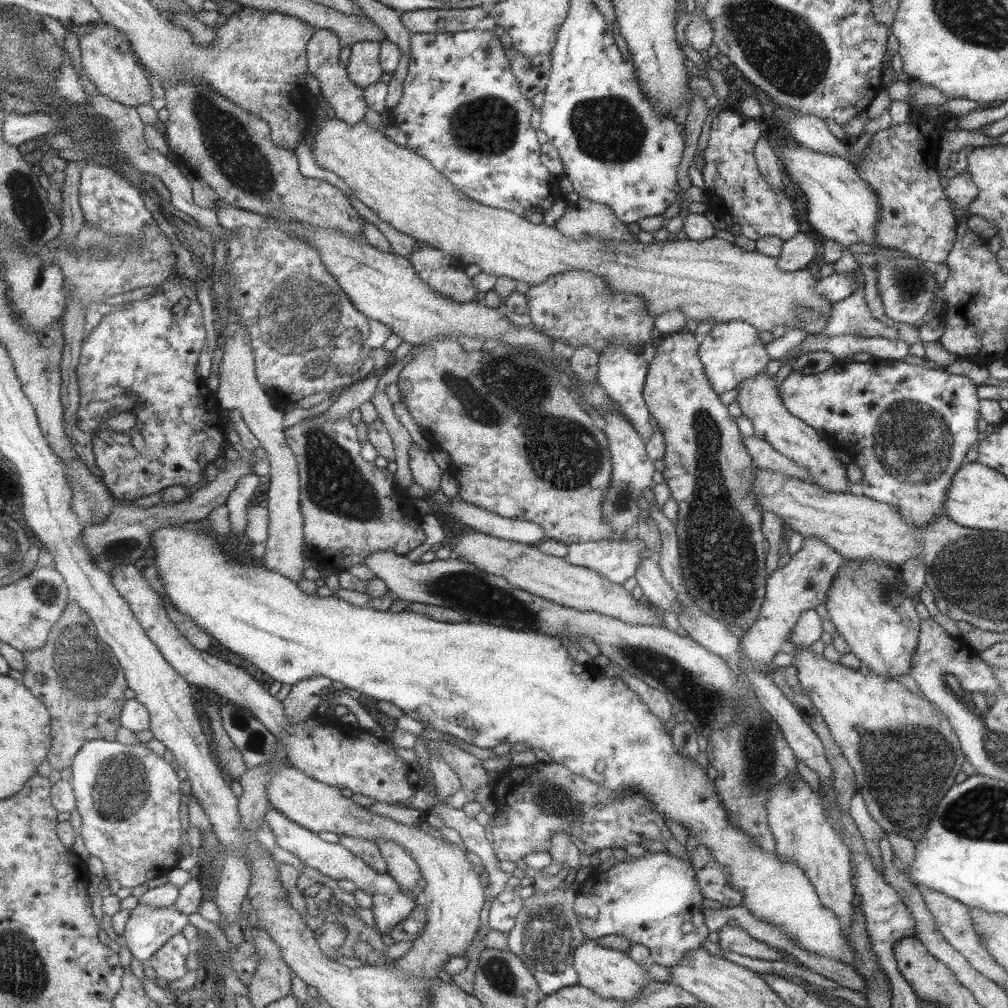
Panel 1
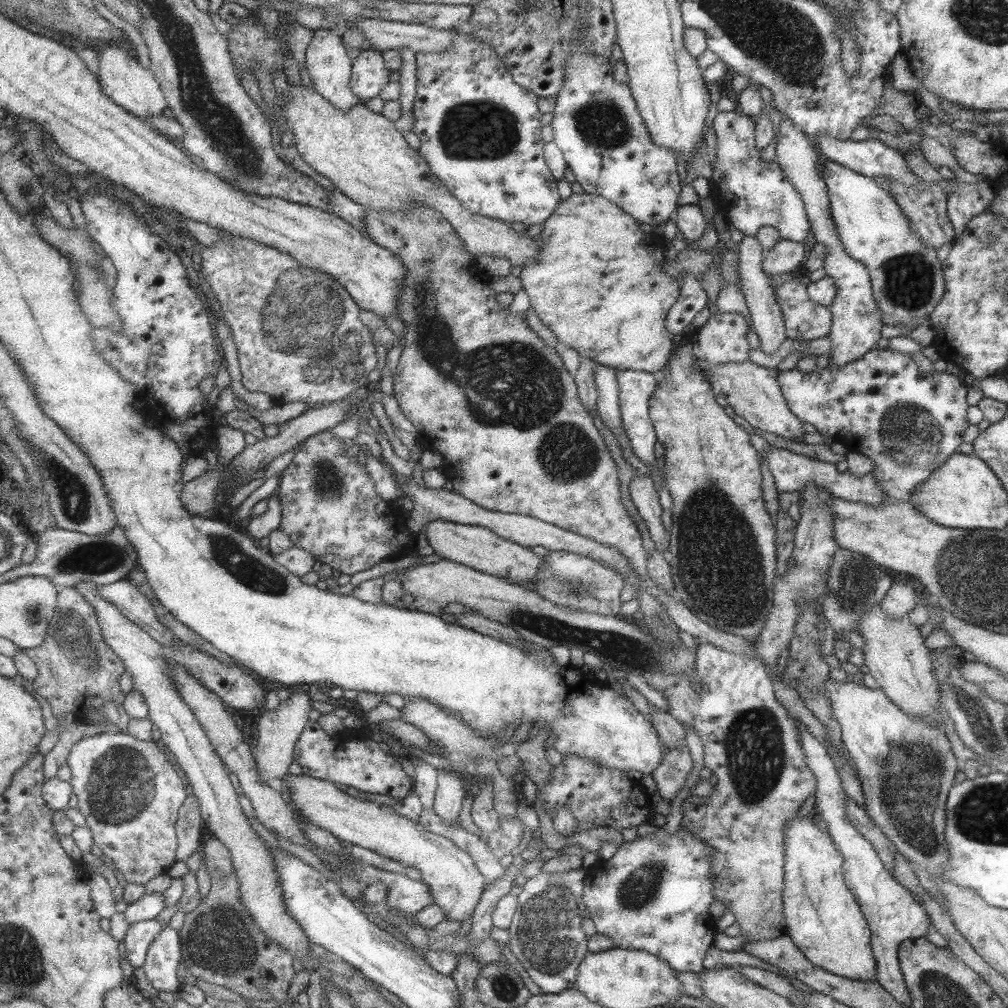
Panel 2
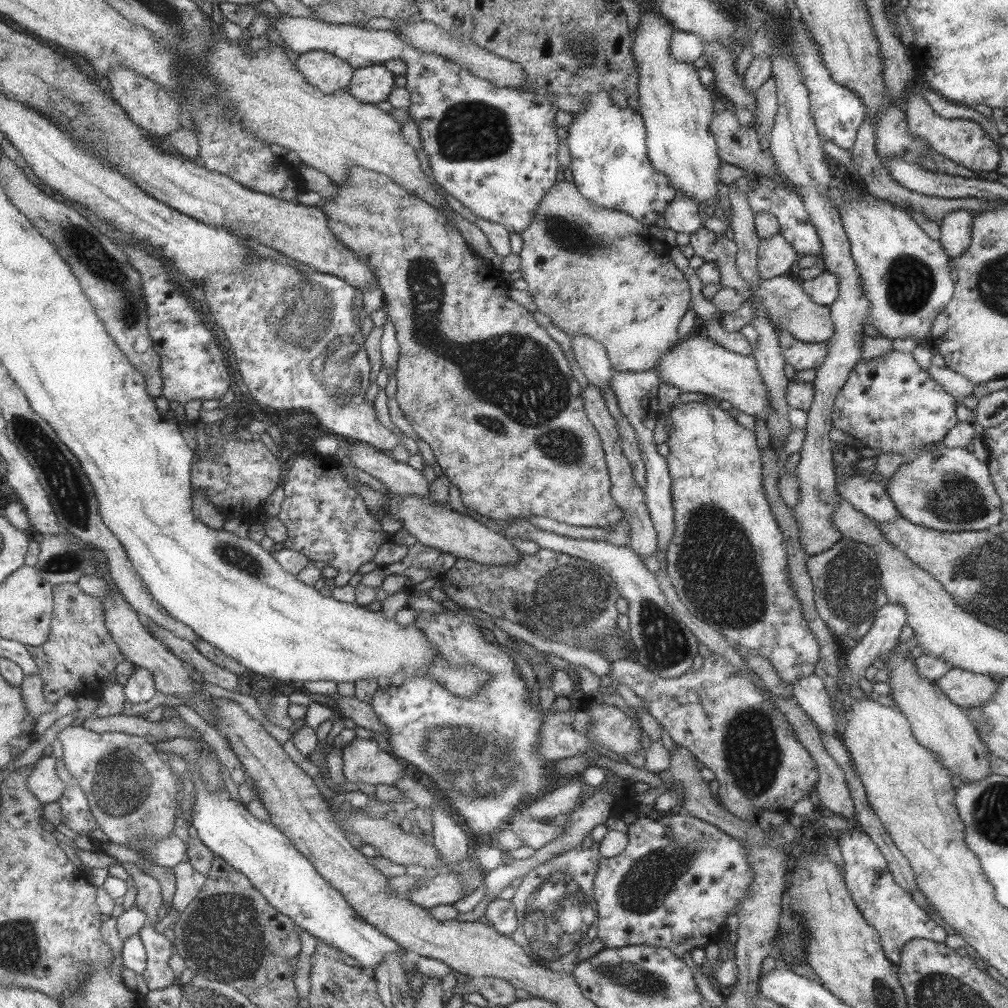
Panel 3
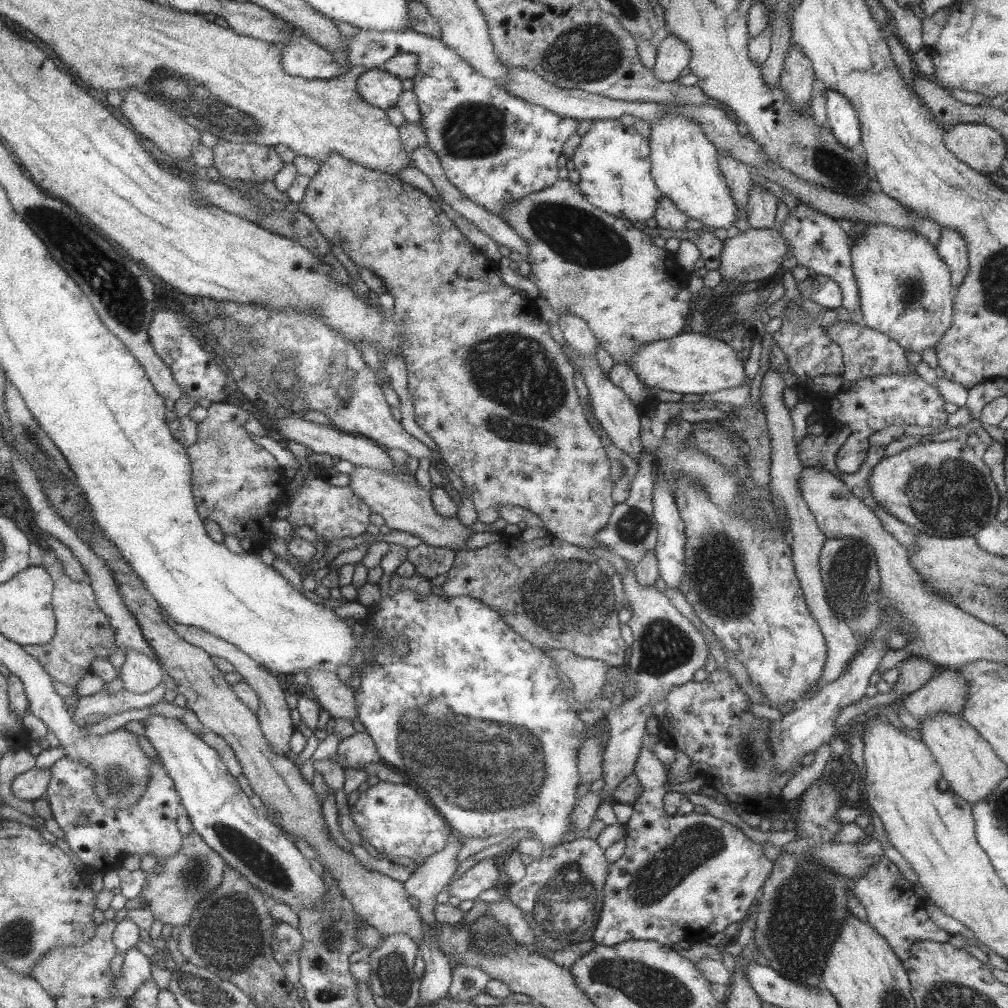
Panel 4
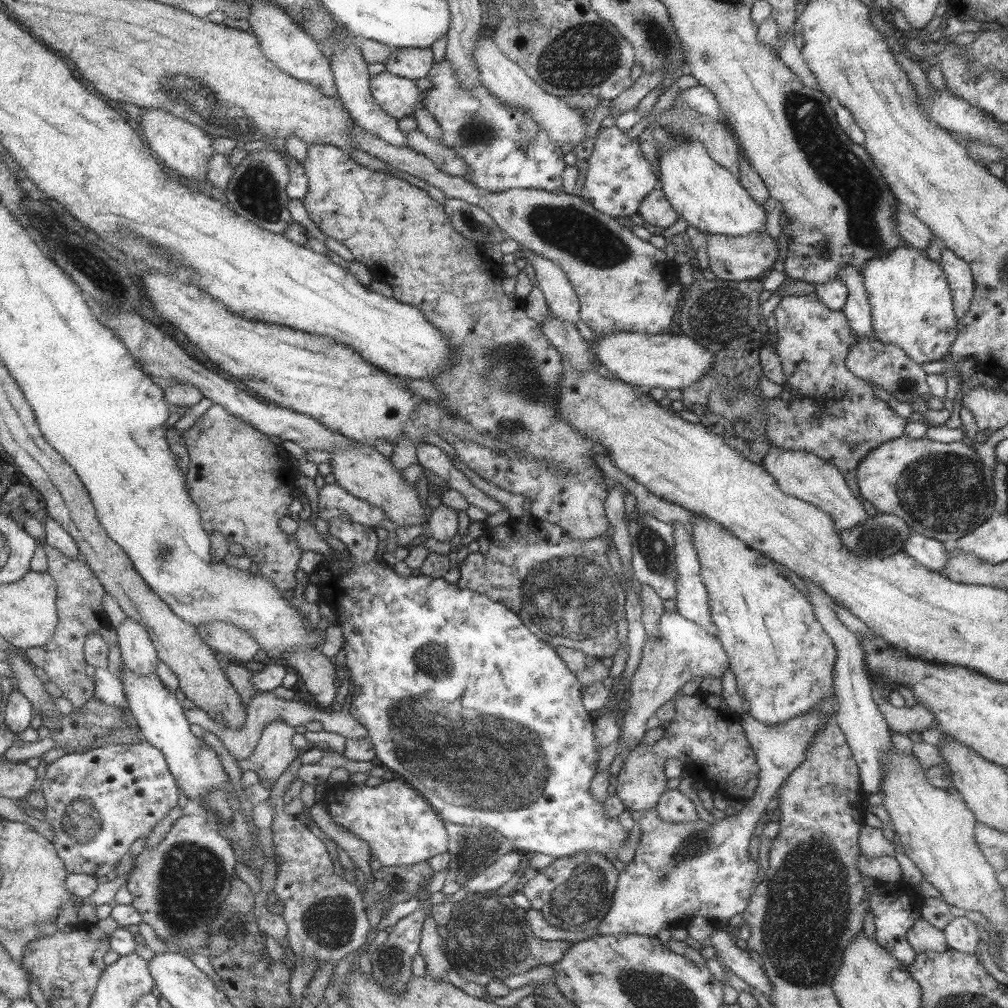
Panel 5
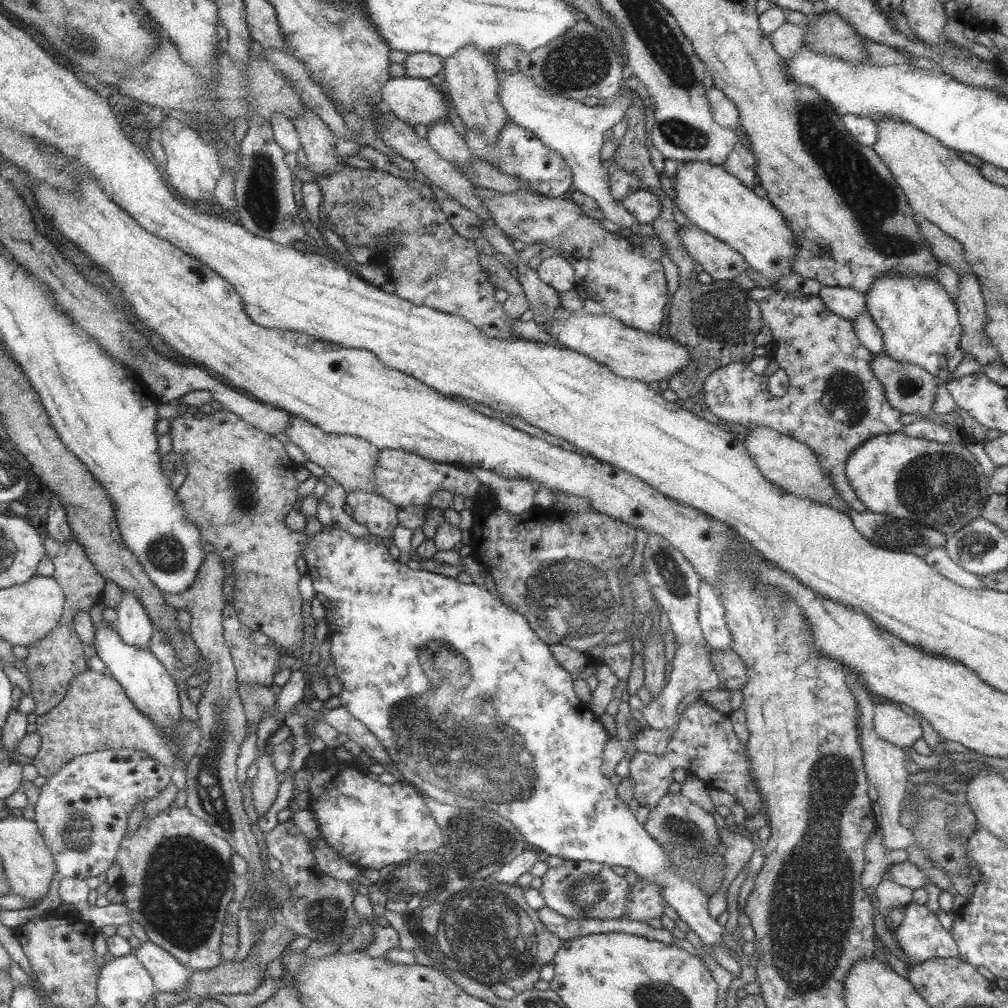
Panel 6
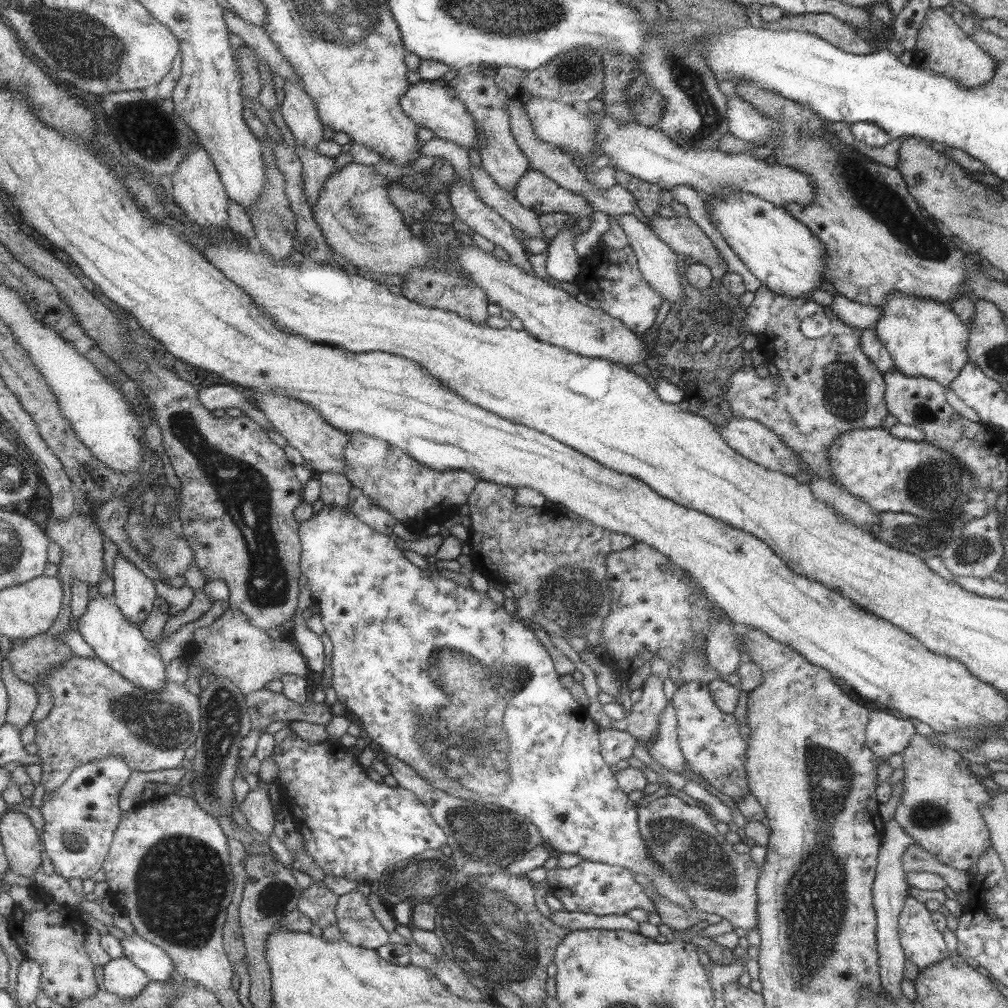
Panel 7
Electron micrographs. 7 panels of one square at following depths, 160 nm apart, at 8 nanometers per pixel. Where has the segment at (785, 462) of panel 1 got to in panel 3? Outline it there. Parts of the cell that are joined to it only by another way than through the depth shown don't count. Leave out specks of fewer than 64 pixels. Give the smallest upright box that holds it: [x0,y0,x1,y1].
[835,474,898,521]

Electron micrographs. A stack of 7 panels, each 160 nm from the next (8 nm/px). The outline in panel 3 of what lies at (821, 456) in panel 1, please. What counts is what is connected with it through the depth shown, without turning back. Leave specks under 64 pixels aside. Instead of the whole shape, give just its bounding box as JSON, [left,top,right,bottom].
[653,335,770,421]

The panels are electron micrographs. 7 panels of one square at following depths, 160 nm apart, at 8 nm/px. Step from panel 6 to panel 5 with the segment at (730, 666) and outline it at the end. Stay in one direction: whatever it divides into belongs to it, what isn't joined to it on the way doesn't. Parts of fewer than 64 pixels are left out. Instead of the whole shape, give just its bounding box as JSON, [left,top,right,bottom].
[616,610,729,756]

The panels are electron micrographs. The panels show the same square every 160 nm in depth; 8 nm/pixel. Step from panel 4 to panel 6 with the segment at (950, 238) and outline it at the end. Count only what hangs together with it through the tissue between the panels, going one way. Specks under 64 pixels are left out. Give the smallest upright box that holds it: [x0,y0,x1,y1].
[951,275,1000,364]

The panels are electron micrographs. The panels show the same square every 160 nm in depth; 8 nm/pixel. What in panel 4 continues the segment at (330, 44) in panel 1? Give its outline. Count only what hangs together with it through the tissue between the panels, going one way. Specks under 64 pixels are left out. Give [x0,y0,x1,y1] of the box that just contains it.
[282,35,342,80]

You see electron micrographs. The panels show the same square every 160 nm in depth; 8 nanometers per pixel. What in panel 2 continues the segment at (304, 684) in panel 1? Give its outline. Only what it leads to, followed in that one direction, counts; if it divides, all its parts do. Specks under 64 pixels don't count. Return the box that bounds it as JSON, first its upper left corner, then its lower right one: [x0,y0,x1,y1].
[254,690,313,786]

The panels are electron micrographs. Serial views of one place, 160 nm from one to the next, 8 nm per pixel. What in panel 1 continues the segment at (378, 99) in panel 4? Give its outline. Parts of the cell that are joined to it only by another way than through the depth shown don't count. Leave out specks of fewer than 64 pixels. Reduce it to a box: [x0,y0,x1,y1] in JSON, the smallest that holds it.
[346,41,384,89]

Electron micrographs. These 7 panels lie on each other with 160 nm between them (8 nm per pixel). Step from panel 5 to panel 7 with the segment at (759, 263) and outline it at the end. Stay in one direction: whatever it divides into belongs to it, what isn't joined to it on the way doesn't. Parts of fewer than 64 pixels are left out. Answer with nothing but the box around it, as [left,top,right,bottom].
[646,215,727,283]

